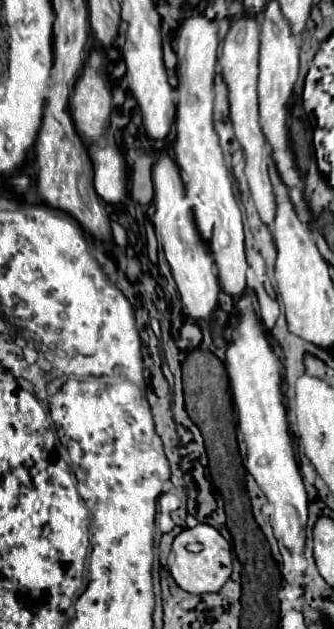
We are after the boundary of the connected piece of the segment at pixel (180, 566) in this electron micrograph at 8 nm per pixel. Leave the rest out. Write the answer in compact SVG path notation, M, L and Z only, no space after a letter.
M208 524L186 528L182 534L174 538L172 550L174 550L174 564L170 566L170 572L176 584L186 592L192 594L218 592L232 574L232 546L216 528Z

